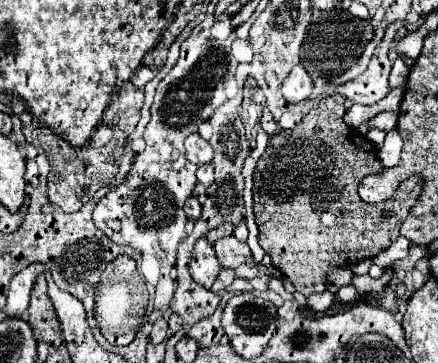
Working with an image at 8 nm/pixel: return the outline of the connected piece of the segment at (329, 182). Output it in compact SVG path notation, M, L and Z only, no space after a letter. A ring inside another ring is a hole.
M342 94L322 98L292 130L280 130L278 134L274 134L254 170L254 216L258 224L260 246L272 258L274 268L278 268L288 280L292 280L296 290L304 296L326 290L324 280L332 266L352 266L386 250L400 236L400 226L422 192L422 178L410 176L408 182L400 186L396 196L386 202L366 204L360 200L356 192L360 180L368 174L382 172L384 166L374 144L352 126L346 126L346 122L342 120L342 116L346 114L344 100L346 98ZM340 208L346 208L348 212L342 214ZM326 214L334 216L334 226L326 226L322 222L322 216Z

